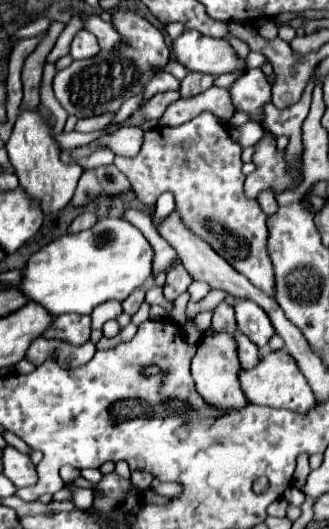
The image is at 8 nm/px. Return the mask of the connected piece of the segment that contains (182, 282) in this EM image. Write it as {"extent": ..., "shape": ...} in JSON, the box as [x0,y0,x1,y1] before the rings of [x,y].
{"extent":[163,263,191,301],"shape":[[[177,263],[167,271],[167,285],[163,287],[163,295],[167,301],[175,301],[189,285],[191,285],[191,277],[183,269],[183,265]]]}

